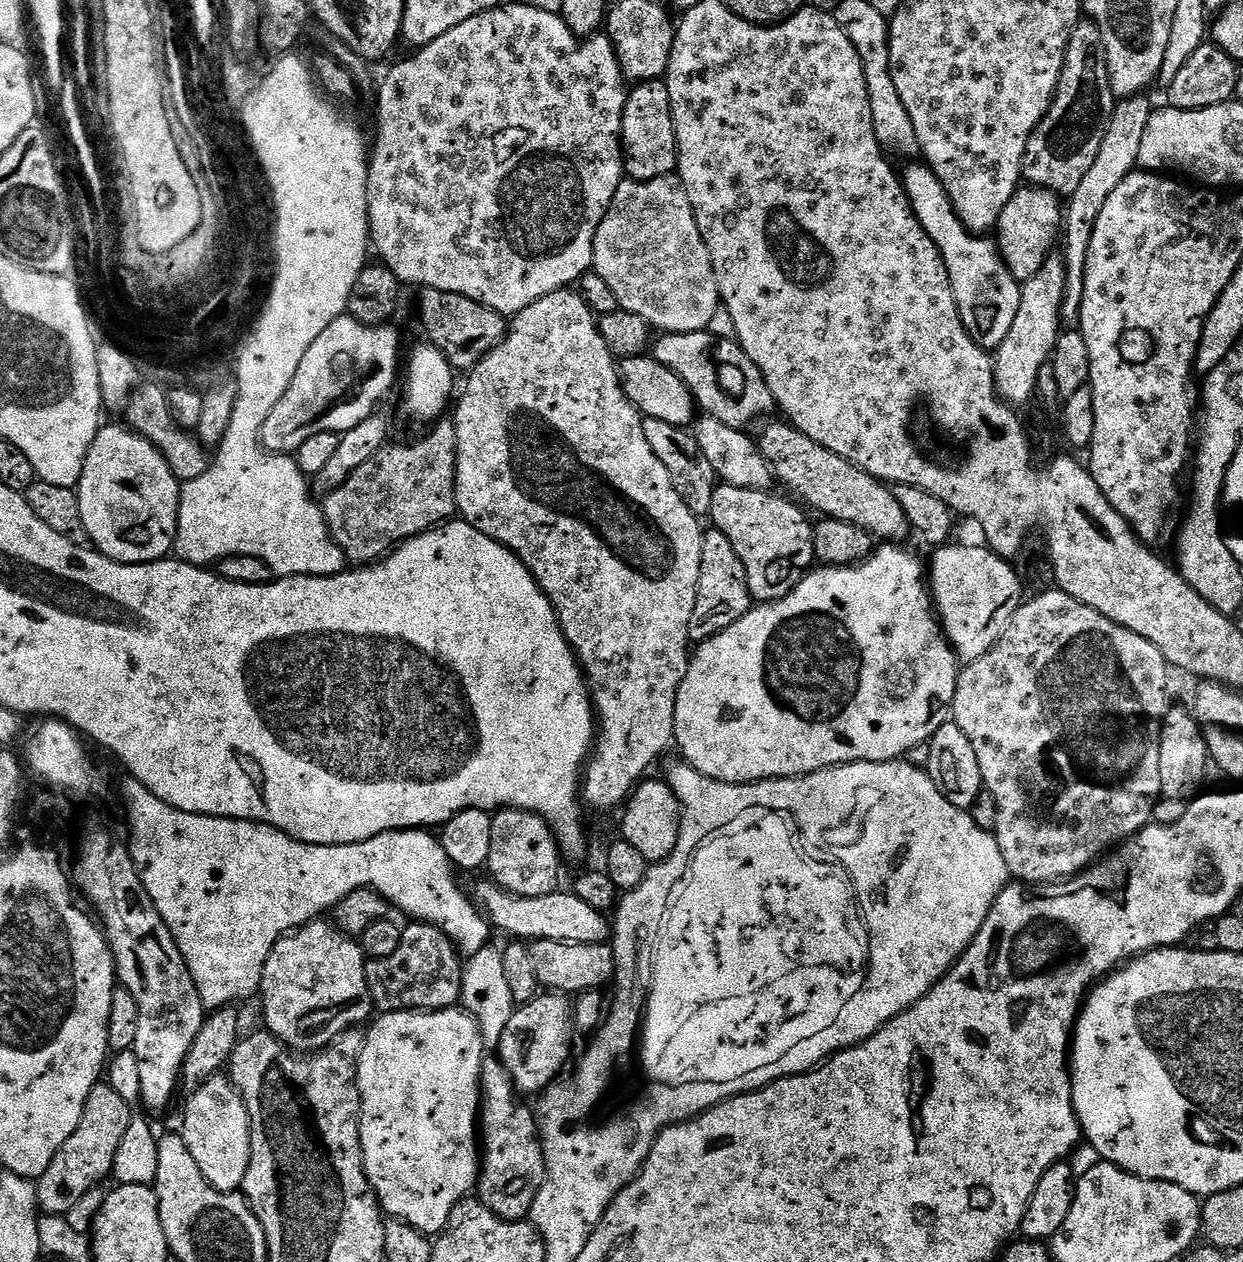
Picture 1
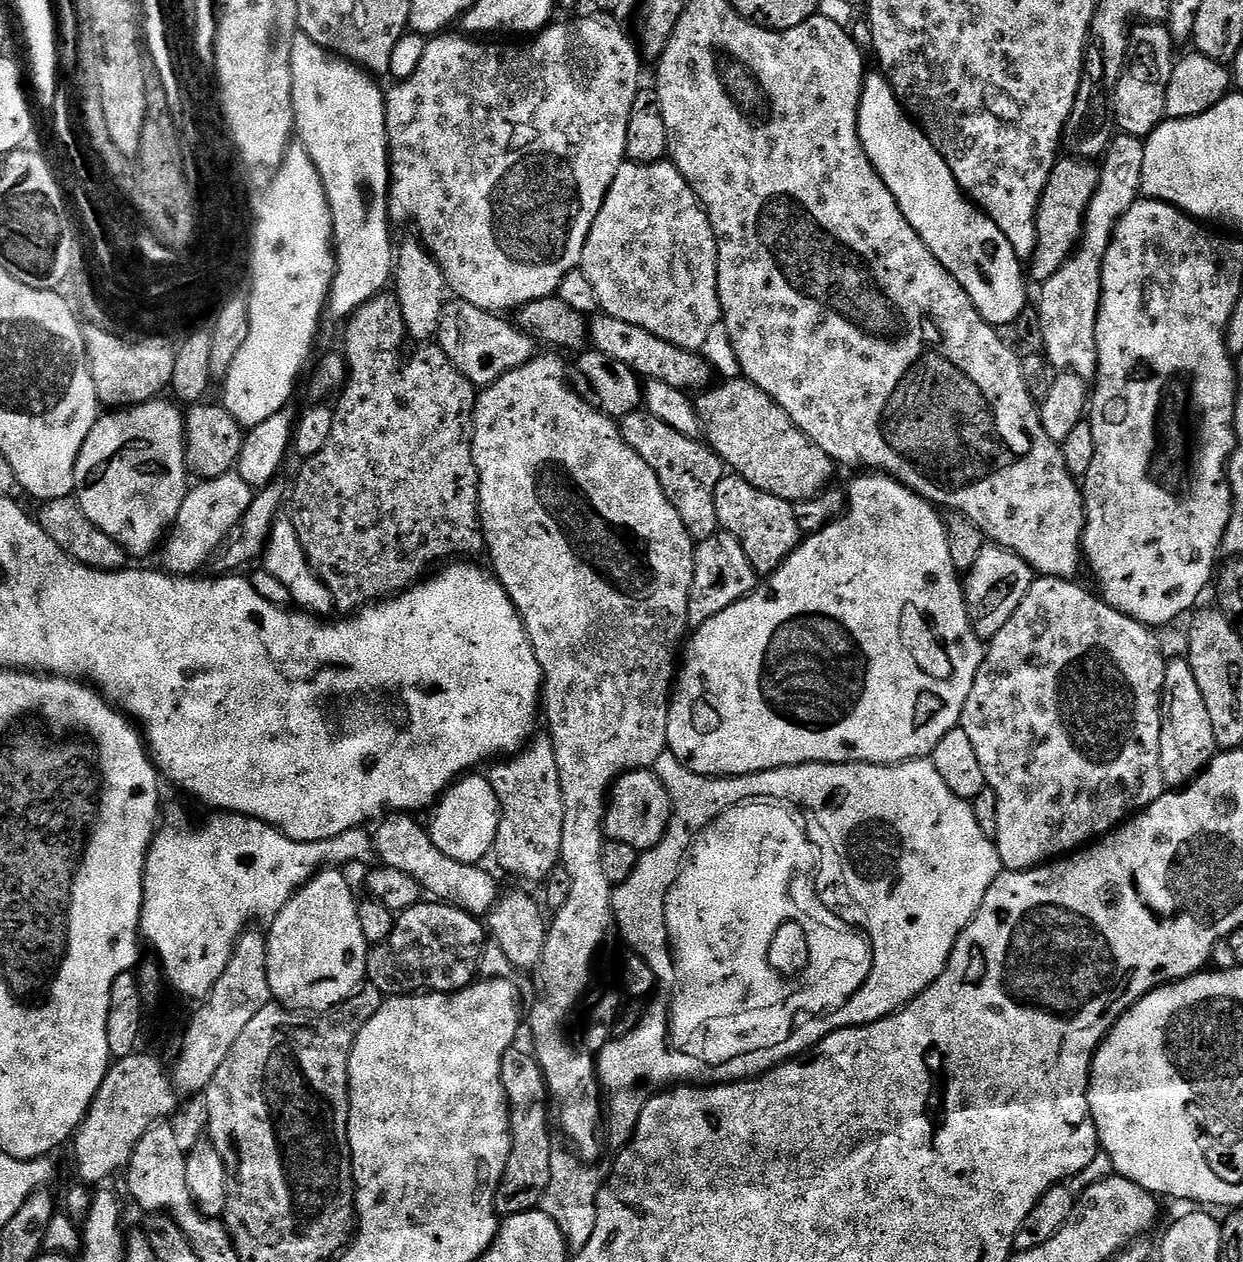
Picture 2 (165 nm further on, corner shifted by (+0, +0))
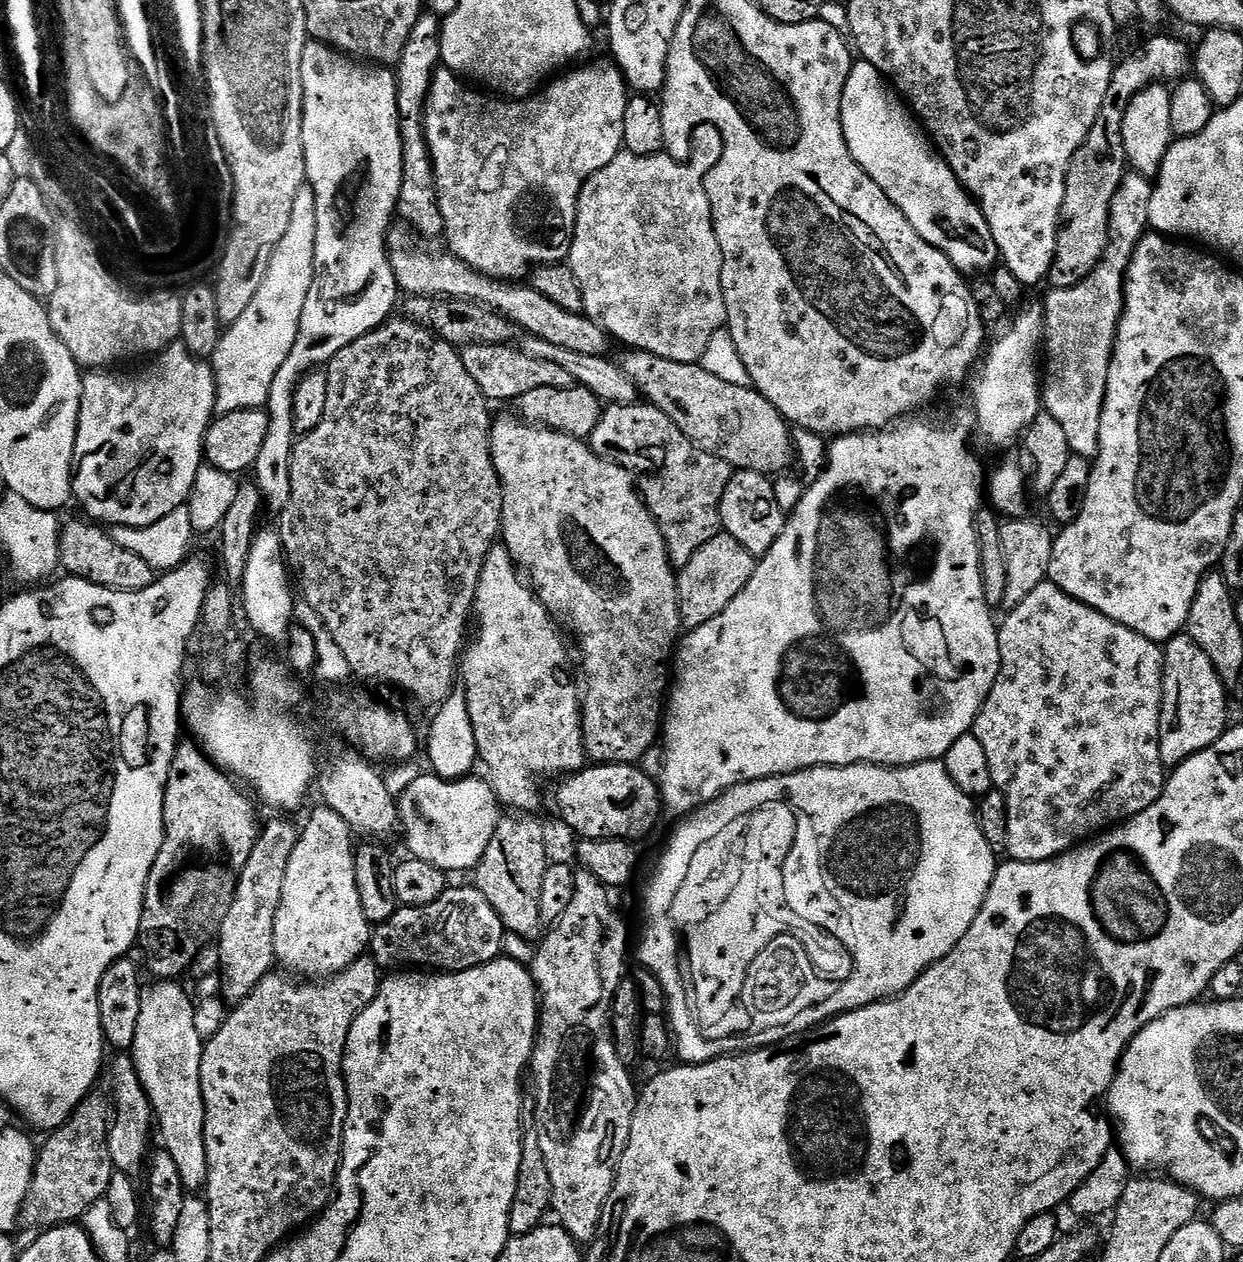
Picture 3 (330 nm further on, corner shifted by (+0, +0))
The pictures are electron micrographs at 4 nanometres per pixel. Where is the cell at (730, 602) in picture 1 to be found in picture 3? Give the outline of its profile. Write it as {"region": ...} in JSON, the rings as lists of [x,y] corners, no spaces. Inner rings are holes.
{"region":[[[727,534],[710,538],[710,542],[706,542],[706,546],[702,546],[698,550],[698,554],[694,554],[694,558],[690,558],[690,562],[686,562],[686,566],[679,569],[676,577],[681,625],[685,629],[691,630],[710,622],[710,618],[718,618],[718,614],[722,614],[722,610],[726,610],[726,606],[730,606],[730,602],[734,602],[734,598],[738,598],[738,594],[746,586],[746,582],[750,582],[757,563],[757,557],[750,555],[746,546],[742,546],[742,542],[738,542],[738,538]]]}

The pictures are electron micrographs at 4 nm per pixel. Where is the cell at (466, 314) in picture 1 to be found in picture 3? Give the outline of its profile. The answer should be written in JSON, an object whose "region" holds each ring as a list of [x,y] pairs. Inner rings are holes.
{"region":[[[470,345],[460,352],[462,366],[470,373],[470,378],[478,382],[478,390],[489,402],[508,400],[514,402],[522,394],[530,394],[530,390],[539,390],[542,386],[555,388],[571,388],[574,381],[567,370],[562,370],[555,362],[542,358],[534,358],[519,347],[504,345]]]}

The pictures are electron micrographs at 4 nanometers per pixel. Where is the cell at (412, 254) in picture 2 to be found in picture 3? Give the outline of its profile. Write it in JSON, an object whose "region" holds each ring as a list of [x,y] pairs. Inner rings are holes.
{"region":[[[421,11],[420,17],[414,22],[414,28],[410,30],[410,38],[406,38],[406,46],[402,50],[398,63],[394,68],[396,77],[396,105],[398,106],[398,134],[402,138],[402,186],[400,187],[400,203],[398,216],[407,224],[413,232],[420,233],[421,237],[444,235],[444,223],[442,222],[442,210],[438,206],[438,190],[436,189],[436,175],[430,158],[430,146],[426,142],[426,130],[424,129],[424,103],[428,100],[428,91],[432,85],[432,76],[437,68],[441,67],[440,58],[440,25],[441,17],[434,12]]]}

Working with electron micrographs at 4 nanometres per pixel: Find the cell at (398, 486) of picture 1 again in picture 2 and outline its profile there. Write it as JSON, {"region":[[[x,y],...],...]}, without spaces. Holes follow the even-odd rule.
{"region":[[[391,291],[380,292],[374,298],[370,298],[370,302],[358,306],[348,317],[343,328],[342,355],[346,361],[346,379],[335,397],[337,400],[336,404],[334,403],[334,431],[330,434],[330,442],[326,442],[326,446],[322,446],[318,454],[307,457],[301,463],[304,465],[296,476],[296,485],[290,488],[290,519],[298,534],[298,542],[302,542],[302,550],[315,570],[316,577],[330,590],[333,605],[339,611],[340,608],[344,611],[341,613],[352,614],[359,609],[367,608],[370,604],[395,598],[400,593],[408,591],[413,584],[421,583],[433,569],[445,562],[452,562],[457,558],[472,558],[475,552],[483,553],[486,545],[484,530],[480,527],[480,483],[472,453],[472,418],[476,414],[477,385],[470,383],[462,375],[458,366],[454,366],[454,362],[446,358],[444,351],[435,342],[417,347],[420,349],[409,360],[404,360],[406,333],[402,322],[402,306],[398,306],[398,298]]]}

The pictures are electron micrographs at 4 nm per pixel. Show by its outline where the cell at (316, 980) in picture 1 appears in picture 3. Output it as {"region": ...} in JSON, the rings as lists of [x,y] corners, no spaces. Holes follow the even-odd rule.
{"region":[[[319,806],[300,830],[300,837],[290,854],[290,866],[286,866],[286,882],[282,882],[282,902],[274,918],[274,950],[276,964],[281,969],[300,978],[327,978],[336,976],[350,962],[369,951],[373,925],[362,914],[362,902],[358,902],[358,886],[354,878],[356,854],[352,827],[334,810]]]}

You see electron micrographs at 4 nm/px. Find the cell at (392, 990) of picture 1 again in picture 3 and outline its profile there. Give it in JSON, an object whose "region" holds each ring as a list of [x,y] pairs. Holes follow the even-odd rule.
{"region":[[[450,886],[434,902],[417,908],[397,907],[389,920],[375,925],[370,955],[384,970],[465,972],[497,959],[504,939],[504,924],[475,886]]]}

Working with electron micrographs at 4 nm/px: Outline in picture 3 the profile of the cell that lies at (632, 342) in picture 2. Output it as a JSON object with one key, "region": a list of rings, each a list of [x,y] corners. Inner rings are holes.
{"region":[[[403,222],[388,229],[388,261],[394,270],[396,287],[401,293],[429,298],[452,297],[484,304],[498,315],[512,320],[528,336],[537,336],[546,342],[554,342],[554,346],[563,346],[565,350],[574,350],[578,354],[609,355],[608,333],[589,316],[562,310],[562,306],[550,302],[546,294],[538,294],[538,290],[534,290],[527,283],[497,280],[494,276],[482,274],[447,250],[423,252],[420,243],[422,243],[420,233],[413,232]]]}

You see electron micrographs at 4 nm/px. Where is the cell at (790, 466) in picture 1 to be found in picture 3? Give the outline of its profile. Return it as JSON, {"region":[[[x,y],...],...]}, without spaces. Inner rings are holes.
{"region":[[[625,351],[622,367],[640,391],[647,403],[653,404],[662,414],[666,414],[702,450],[714,454],[714,458],[722,458],[733,470],[742,472],[763,472],[765,474],[784,474],[794,464],[793,429],[781,412],[773,406],[764,395],[751,386],[733,386],[731,382],[722,382],[715,374],[710,374],[697,362],[695,364],[679,364],[670,362],[670,358],[658,358],[658,354]]]}

